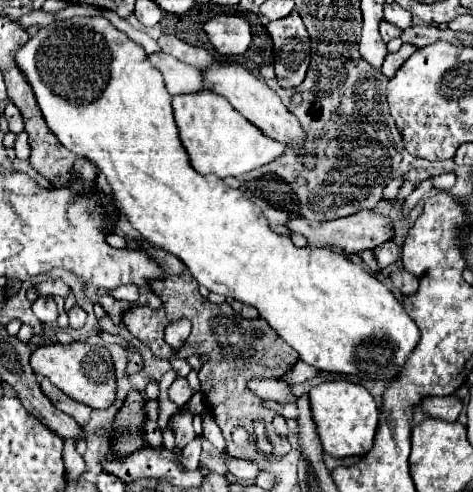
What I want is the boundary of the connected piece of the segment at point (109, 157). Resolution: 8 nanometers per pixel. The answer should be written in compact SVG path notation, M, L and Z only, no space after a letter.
M73 17L69 21L55 21L51 23L49 27L45 29L39 29L37 35L33 35L21 49L21 53L17 53L17 65L19 69L25 73L27 81L31 83L33 91L35 91L35 97L37 97L37 103L43 111L43 117L49 125L49 129L57 135L57 139L67 147L71 149L73 153L81 155L81 157L87 157L93 165L97 165L111 189L113 189L113 195L115 195L115 201L121 205L125 217L129 219L129 223L151 243L151 245L157 245L157 249L163 249L163 251L169 251L173 253L175 257L179 257L187 269L191 271L191 275L199 281L199 285L207 287L209 291L213 293L221 293L225 297L233 297L237 301L243 301L247 305L253 305L259 315L281 335L281 339L285 343L289 343L297 353L299 353L299 359L305 361L307 365L313 365L317 367L319 371L329 371L329 373L343 373L343 375L355 375L359 377L361 381L393 381L405 361L409 359L409 355L413 353L413 349L417 347L417 341L419 341L419 327L415 325L415 321L405 313L403 305L395 299L395 295L379 281L375 279L371 273L367 273L361 265L349 261L347 257L343 257L341 253L335 253L331 251L329 247L321 247L321 249L313 249L313 247L303 247L303 249L297 249L289 235L279 235L279 233L273 233L269 229L269 223L265 219L265 215L261 213L261 209L251 203L239 189L231 189L231 187L225 187L225 183L221 179L217 179L215 175L201 175L197 173L193 167L191 167L191 161L189 161L189 155L185 153L185 147L181 145L181 139L179 139L179 129L175 125L175 119L173 119L173 109L171 109L171 95L167 93L165 89L165 83L163 83L163 77L161 73L149 63L147 55L145 55L145 49L141 45L137 45L135 41L131 41L123 31L115 29L105 17Z

